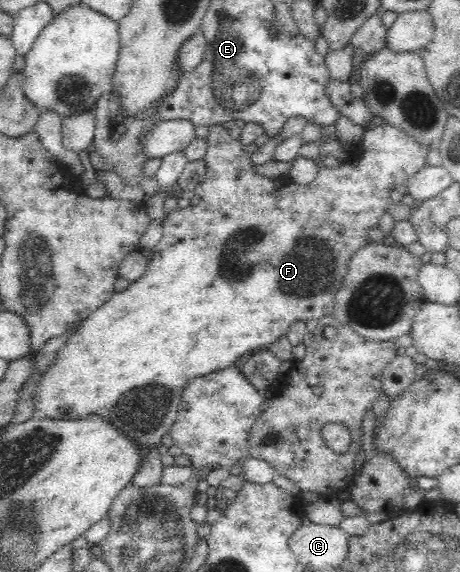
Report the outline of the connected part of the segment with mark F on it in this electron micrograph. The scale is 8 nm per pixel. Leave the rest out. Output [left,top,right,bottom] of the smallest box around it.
[34,124,433,488]

